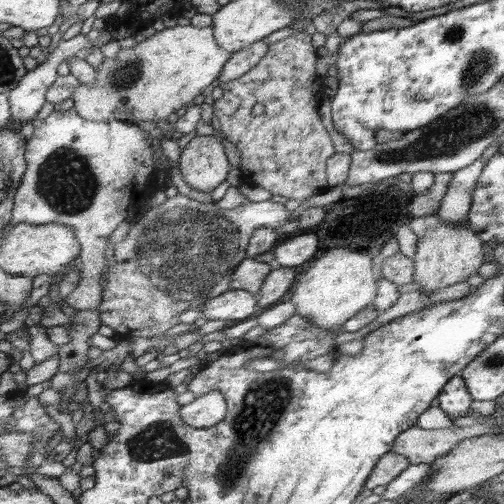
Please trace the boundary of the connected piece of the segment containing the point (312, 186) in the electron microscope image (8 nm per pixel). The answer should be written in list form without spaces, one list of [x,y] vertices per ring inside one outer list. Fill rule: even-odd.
[[[304,31],[292,34],[268,46],[268,52],[262,60],[240,78],[223,82],[222,97],[215,99],[214,116],[220,123],[220,132],[224,132],[227,139],[238,147],[240,152],[241,185],[263,188],[271,195],[279,195],[289,200],[306,202],[309,198],[322,194],[326,190],[327,161],[330,150],[334,152],[334,144],[330,142],[330,134],[324,128],[318,106],[322,100],[322,92],[314,94],[312,100],[312,86],[322,86],[316,78],[316,48],[310,44],[310,35]],[[258,104],[264,105],[264,114],[252,116],[251,108]]]

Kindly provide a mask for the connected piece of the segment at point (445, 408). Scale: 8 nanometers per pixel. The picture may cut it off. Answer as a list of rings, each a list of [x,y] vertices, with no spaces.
[[[461,375],[453,376],[438,398],[440,400],[438,407],[452,420],[472,413],[470,406],[474,400]]]

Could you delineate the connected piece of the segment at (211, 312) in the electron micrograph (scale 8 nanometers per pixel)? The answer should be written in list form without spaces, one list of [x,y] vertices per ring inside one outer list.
[[[230,289],[201,307],[201,316],[208,320],[239,320],[254,317],[263,308],[258,305],[257,295],[245,290]]]

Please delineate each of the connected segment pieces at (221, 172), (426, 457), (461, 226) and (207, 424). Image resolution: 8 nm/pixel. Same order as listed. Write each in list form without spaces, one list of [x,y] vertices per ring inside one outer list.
[[[197,134],[183,149],[179,168],[189,187],[210,194],[226,180],[228,158],[216,135]]]
[[[484,420],[470,426],[439,428],[426,430],[414,426],[404,431],[395,440],[392,451],[406,456],[408,462],[413,464],[434,463],[448,452],[453,452],[463,440],[476,436],[486,435],[497,430],[493,421]]]
[[[438,213],[413,218],[409,227],[416,233],[417,250],[413,261],[414,281],[419,282],[419,291],[430,293],[456,282],[466,281],[484,265],[484,243],[470,227],[468,218],[460,223],[446,223]]]
[[[214,389],[181,406],[180,420],[194,428],[210,428],[222,421],[226,413],[227,404],[221,401],[218,389]]]

